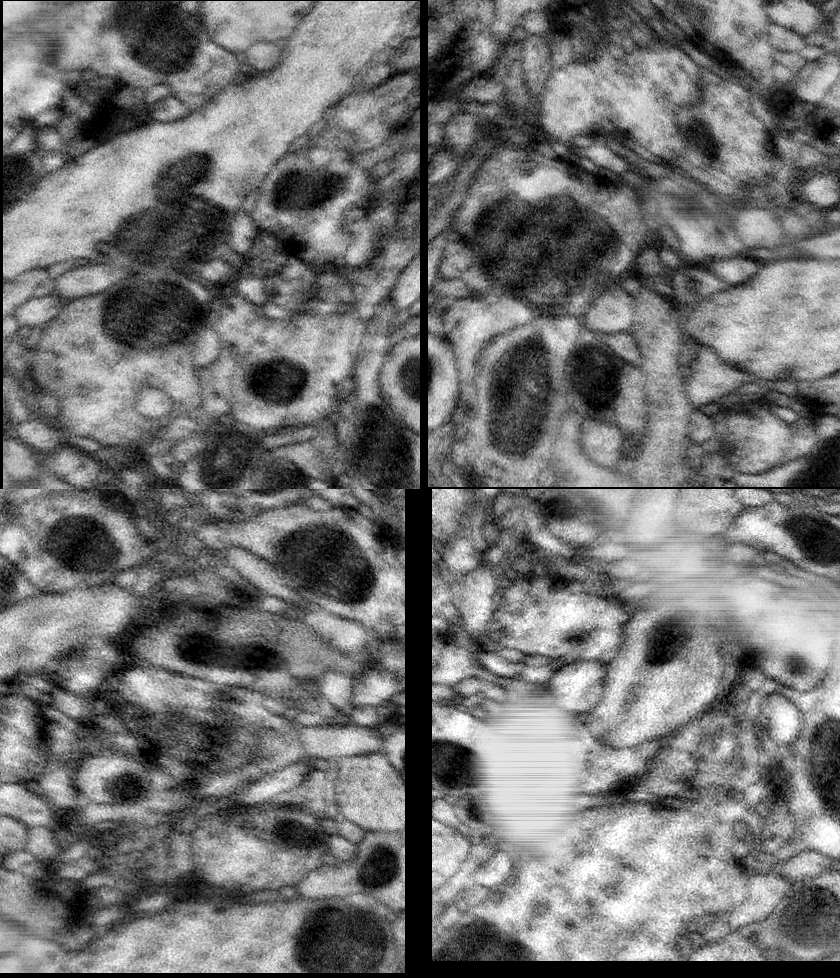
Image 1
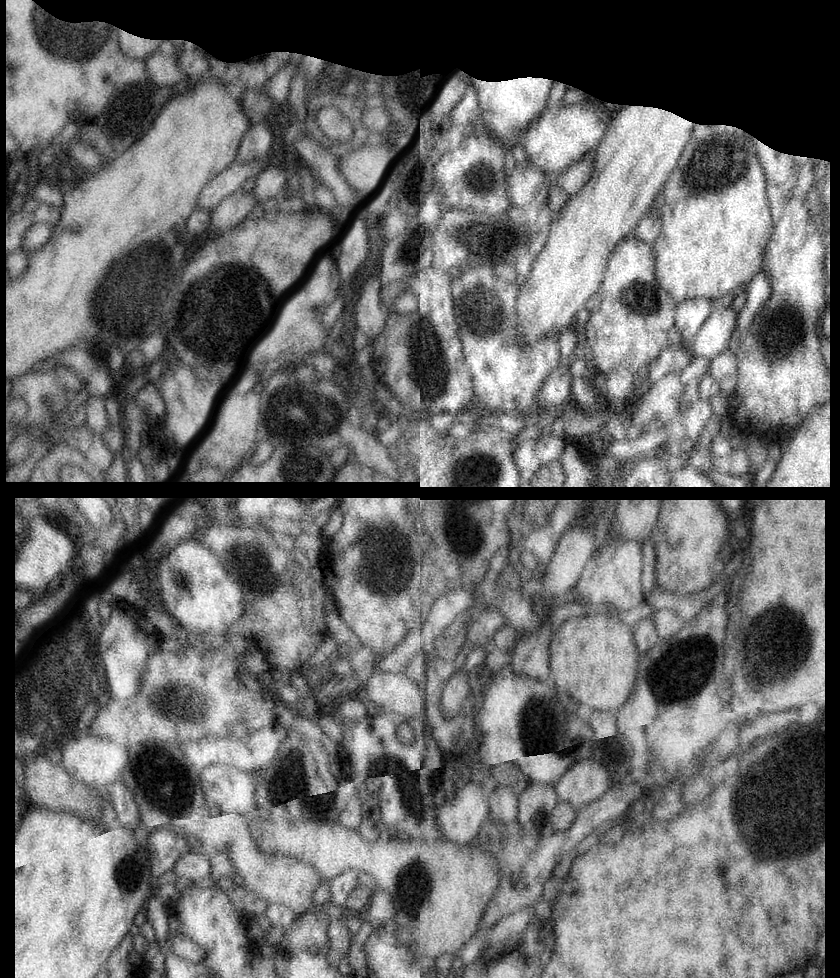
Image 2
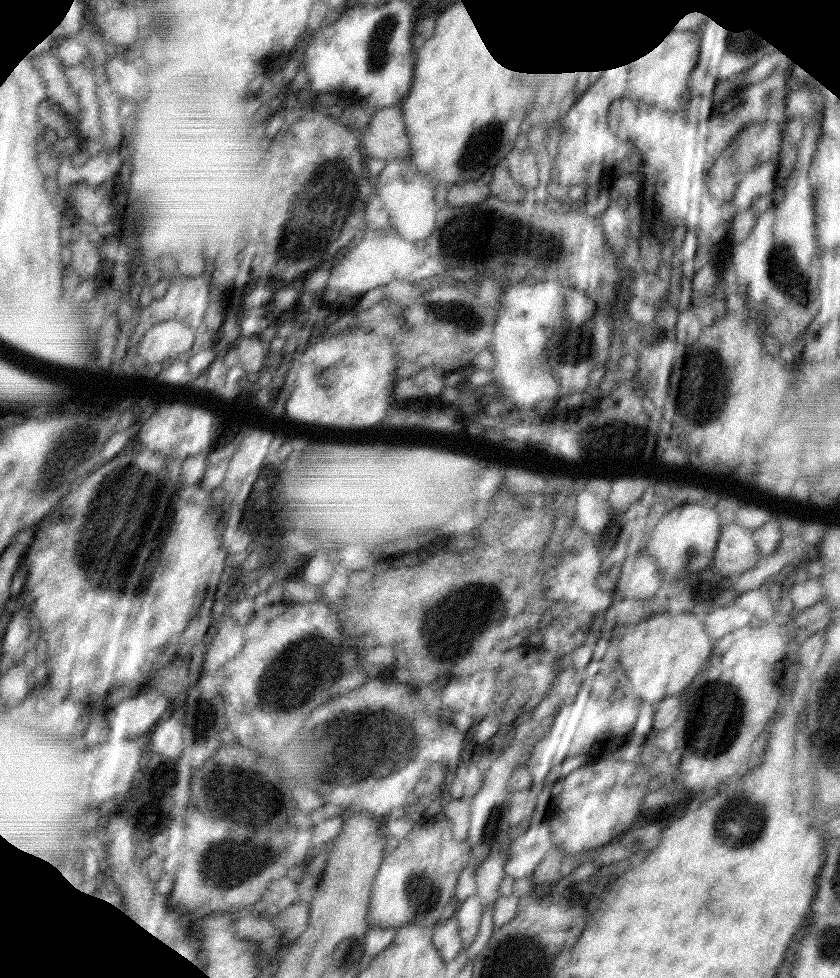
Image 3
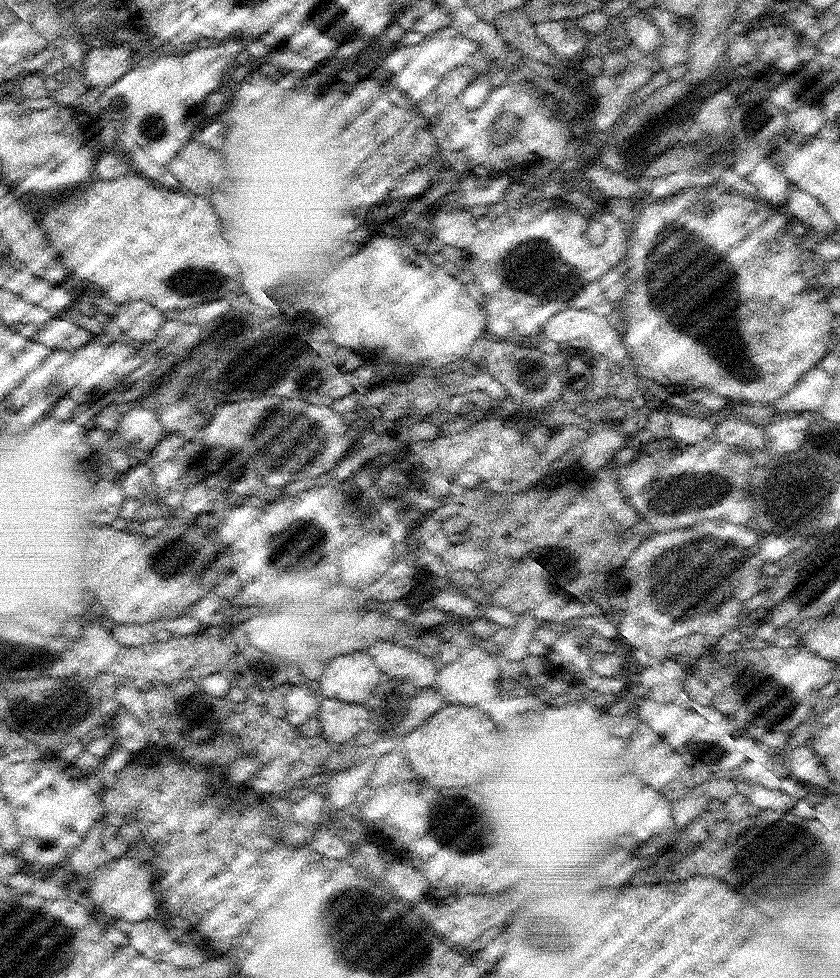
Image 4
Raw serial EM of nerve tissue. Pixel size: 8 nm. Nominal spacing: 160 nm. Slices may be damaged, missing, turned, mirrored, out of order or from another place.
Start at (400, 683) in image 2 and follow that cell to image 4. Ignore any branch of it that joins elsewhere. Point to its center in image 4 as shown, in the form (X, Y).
(372, 558)

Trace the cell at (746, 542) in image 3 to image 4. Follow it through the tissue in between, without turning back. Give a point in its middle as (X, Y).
(340, 722)

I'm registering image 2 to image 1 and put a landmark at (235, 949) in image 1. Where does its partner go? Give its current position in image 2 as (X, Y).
(791, 560)

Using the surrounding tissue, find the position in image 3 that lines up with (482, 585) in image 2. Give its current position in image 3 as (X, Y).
(545, 597)

